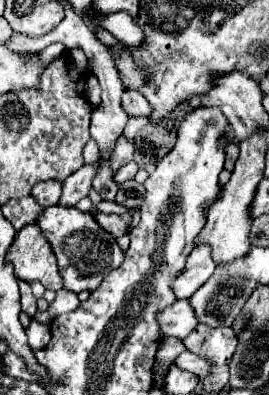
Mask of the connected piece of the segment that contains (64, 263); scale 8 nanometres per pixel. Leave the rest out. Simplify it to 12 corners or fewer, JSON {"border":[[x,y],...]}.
{"border":[[49,206],[35,220],[63,288],[95,290],[123,252],[91,212]]}

